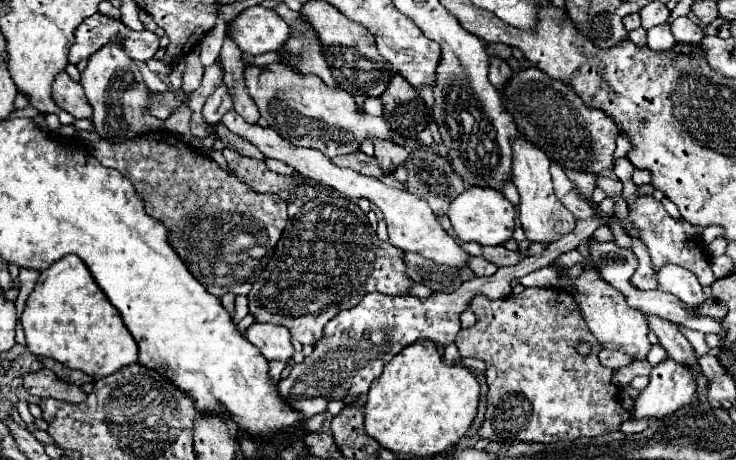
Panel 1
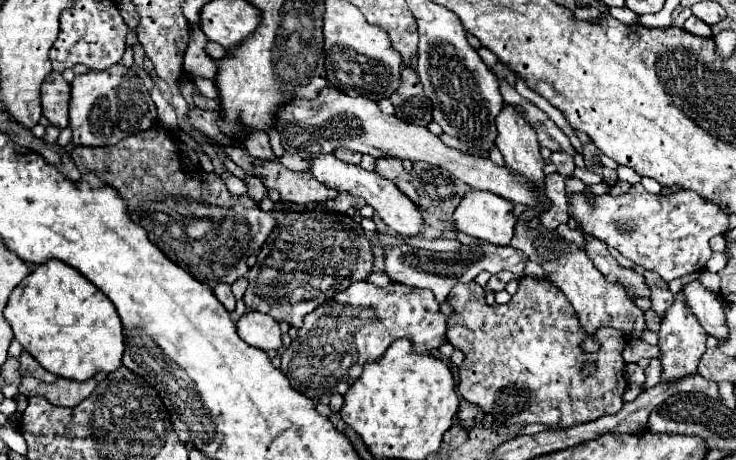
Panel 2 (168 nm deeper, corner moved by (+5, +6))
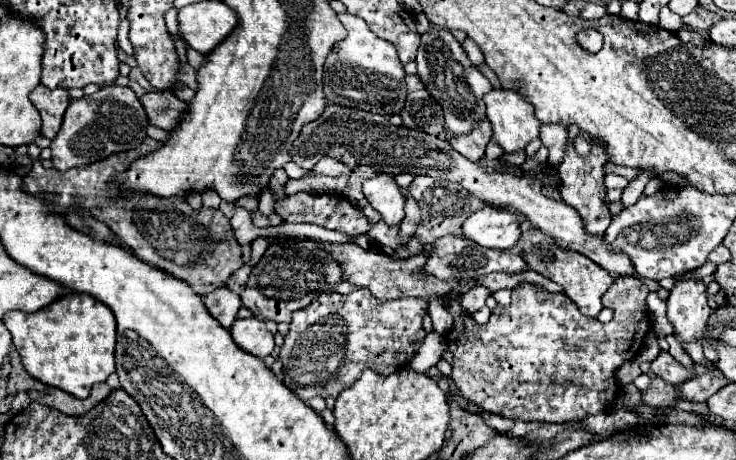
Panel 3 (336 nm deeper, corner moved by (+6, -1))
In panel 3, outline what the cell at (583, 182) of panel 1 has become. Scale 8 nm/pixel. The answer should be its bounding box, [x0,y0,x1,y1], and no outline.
[540,124,568,168]

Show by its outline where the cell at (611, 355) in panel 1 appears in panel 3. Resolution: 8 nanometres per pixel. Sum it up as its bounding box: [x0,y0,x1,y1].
[650,352,694,384]

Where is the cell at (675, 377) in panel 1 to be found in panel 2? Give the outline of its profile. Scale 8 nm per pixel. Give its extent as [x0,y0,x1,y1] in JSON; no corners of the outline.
[659,293,707,381]

